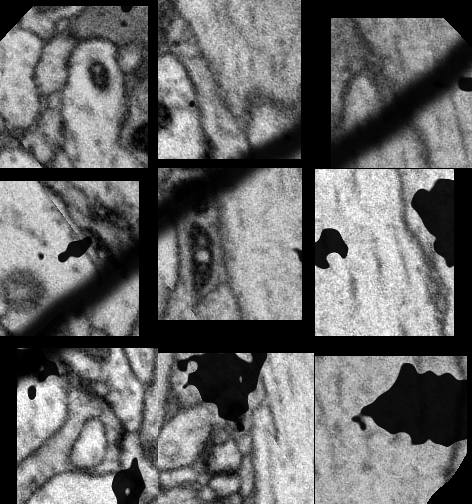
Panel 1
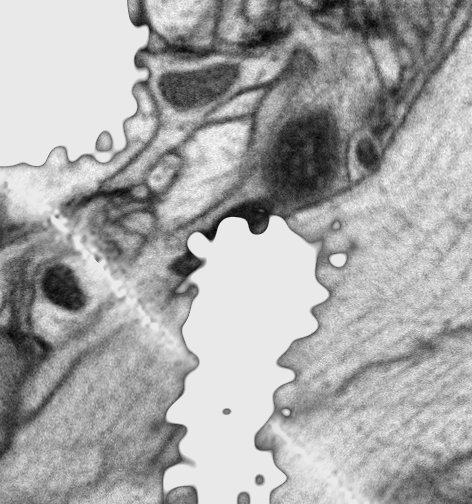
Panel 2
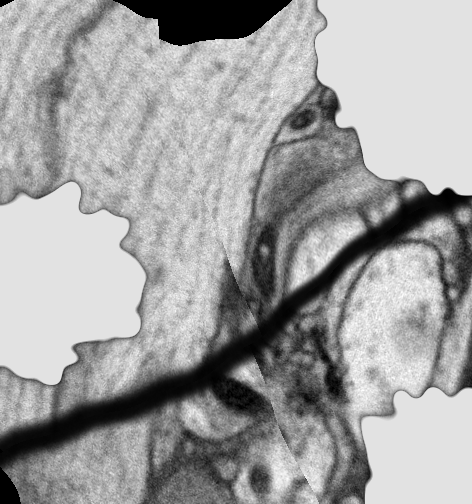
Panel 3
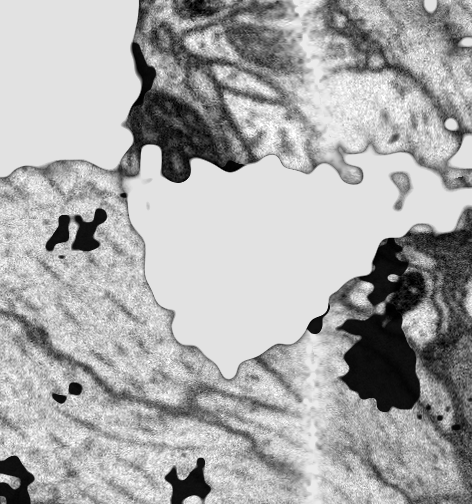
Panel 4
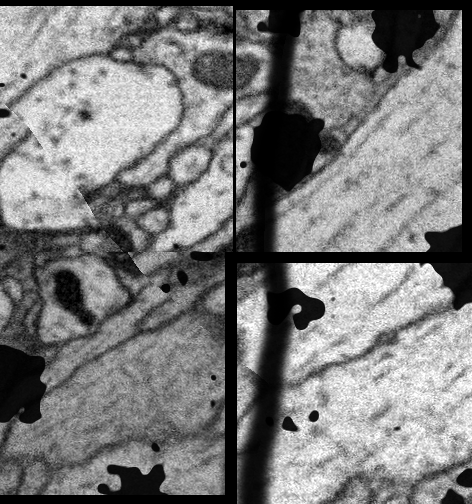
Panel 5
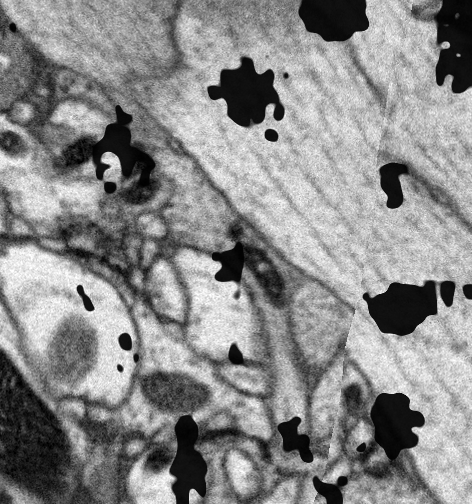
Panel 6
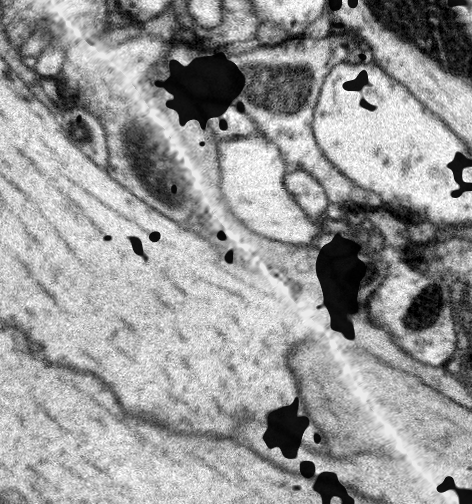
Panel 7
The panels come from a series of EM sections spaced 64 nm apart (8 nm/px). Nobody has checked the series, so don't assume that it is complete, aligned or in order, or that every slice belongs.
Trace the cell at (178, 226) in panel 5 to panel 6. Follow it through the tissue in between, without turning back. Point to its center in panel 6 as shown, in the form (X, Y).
(223, 326)

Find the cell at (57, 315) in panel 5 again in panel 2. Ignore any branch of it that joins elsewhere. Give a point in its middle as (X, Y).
(75, 285)

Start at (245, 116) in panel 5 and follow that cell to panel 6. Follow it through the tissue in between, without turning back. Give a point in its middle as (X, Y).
(252, 379)

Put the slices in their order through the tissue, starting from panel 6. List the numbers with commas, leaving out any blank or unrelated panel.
6, 1, 3, 7, 2, 4, 5

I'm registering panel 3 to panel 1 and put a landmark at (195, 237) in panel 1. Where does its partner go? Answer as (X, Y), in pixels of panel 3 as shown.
(266, 277)

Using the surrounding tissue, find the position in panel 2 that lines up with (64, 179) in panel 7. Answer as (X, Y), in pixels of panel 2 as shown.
(387, 210)

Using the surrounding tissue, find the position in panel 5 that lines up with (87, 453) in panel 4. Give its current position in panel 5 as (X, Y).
(327, 444)

